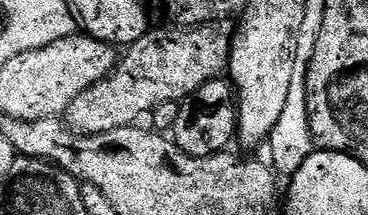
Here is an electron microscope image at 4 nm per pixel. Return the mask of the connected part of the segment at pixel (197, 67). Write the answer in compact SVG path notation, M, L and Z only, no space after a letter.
M214 25L205 29L174 30L178 31L151 29L144 37L140 37L140 41L136 41L117 60L117 67L105 79L93 87L84 89L75 100L71 101L70 112L64 119L66 126L76 135L99 135L112 129L129 127L137 124L141 120L138 119L141 115L149 116L155 107L165 103L181 104L192 93L196 93L200 85L204 85L209 79L219 78L227 70L232 42L229 34L225 35L222 29Z

